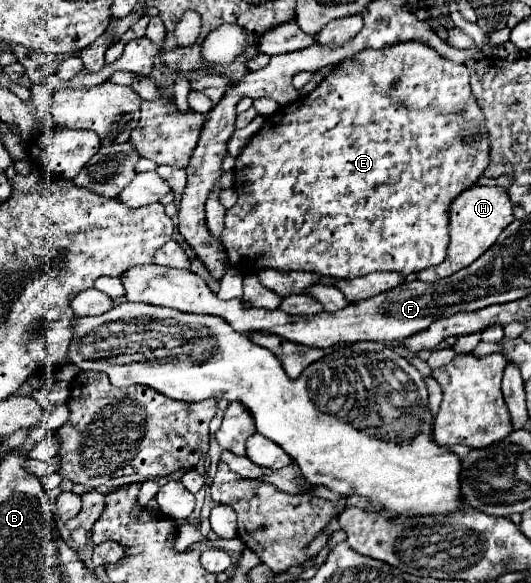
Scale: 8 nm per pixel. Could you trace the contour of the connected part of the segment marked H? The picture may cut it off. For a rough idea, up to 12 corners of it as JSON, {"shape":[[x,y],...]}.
{"shape":[[471,187],[451,205],[451,243],[433,283],[477,261],[513,223],[505,187]]}

